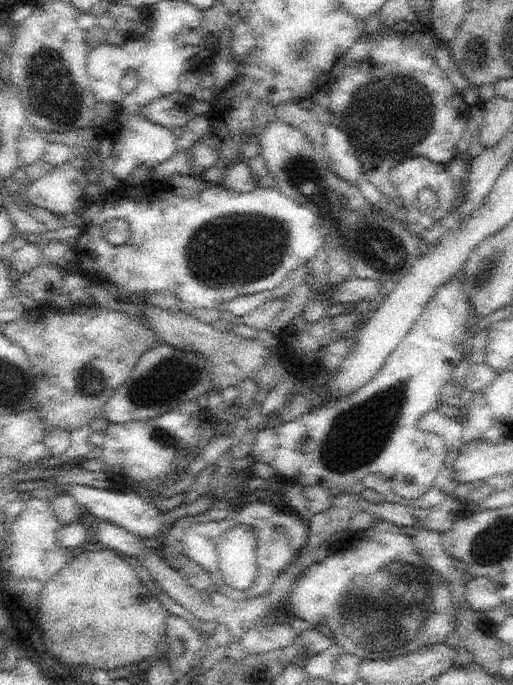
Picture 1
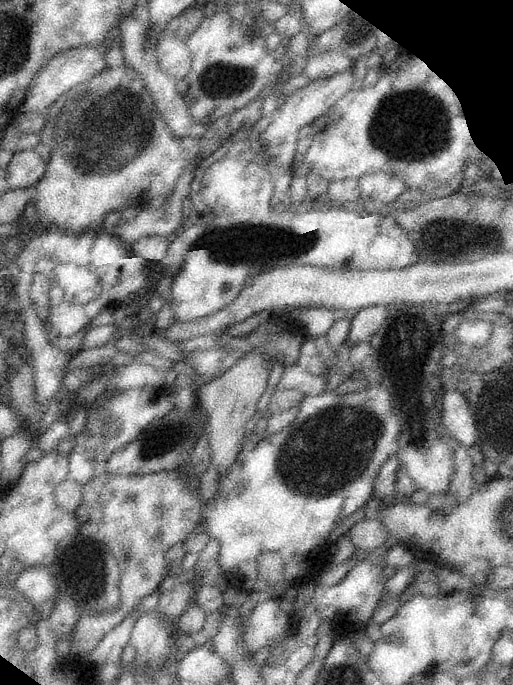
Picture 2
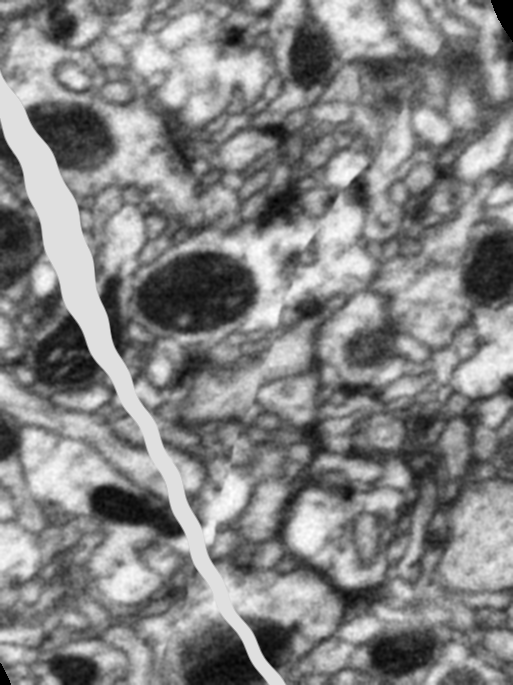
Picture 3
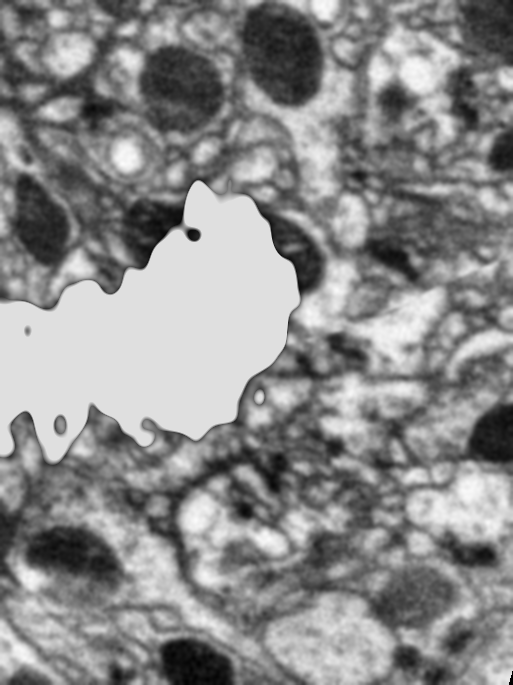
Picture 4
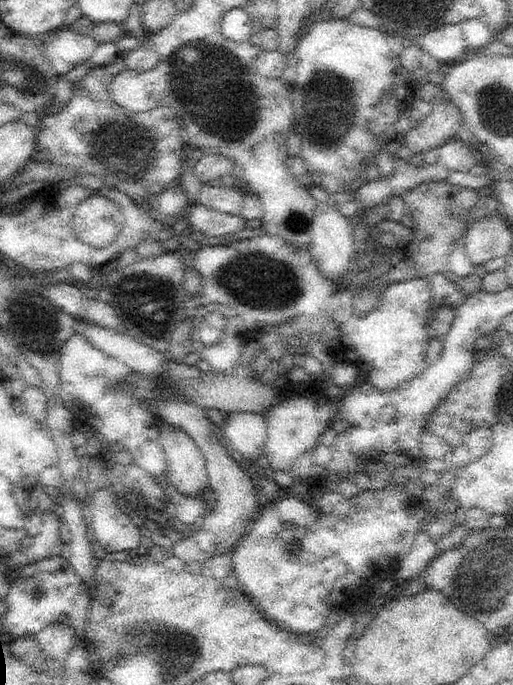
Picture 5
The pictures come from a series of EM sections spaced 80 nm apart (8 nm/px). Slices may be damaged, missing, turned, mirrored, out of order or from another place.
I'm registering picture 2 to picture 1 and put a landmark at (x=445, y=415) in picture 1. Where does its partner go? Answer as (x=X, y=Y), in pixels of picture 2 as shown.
(x=294, y=193)

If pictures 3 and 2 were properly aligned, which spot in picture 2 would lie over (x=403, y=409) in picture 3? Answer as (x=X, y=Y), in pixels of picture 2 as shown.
(x=98, y=409)

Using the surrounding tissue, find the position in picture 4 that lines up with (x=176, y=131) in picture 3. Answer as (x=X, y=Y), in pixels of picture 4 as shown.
(x=359, y=118)

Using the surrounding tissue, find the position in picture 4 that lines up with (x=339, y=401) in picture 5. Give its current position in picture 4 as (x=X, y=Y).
(x=327, y=386)

